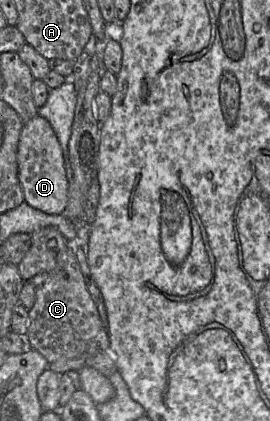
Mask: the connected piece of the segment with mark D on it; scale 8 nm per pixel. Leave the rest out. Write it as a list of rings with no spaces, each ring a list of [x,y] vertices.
[[[36,115],[23,125],[17,149],[18,178],[25,202],[47,214],[63,214],[68,204],[68,179],[61,145],[48,120]]]

